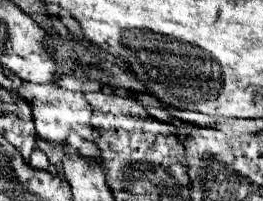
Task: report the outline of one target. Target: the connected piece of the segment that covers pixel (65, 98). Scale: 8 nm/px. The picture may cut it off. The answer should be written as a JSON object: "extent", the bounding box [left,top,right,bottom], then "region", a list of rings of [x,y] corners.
{"extent":[16,84,96,146],"region":[[[24,84],[16,90],[16,94],[20,98],[24,98],[26,102],[30,102],[32,106],[32,118],[36,124],[36,134],[42,140],[48,140],[54,146],[64,146],[64,138],[70,132],[80,134],[84,140],[96,140],[96,130],[92,130],[92,126],[82,126],[89,124],[92,116],[92,108],[88,106],[86,98],[82,92],[70,92],[64,90],[56,84]]]}

